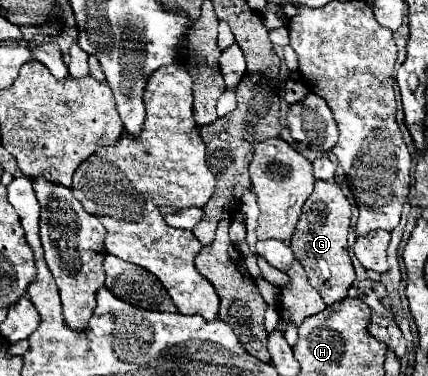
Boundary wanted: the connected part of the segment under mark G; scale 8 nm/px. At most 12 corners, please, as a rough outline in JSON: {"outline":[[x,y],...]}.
{"outline":[[316,181],[292,235],[294,257],[326,305],[354,281],[352,205]]}

